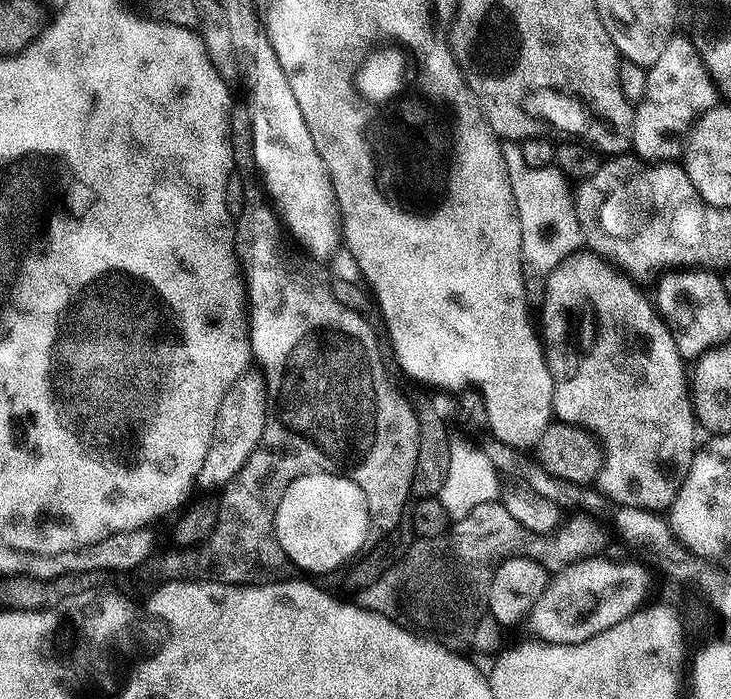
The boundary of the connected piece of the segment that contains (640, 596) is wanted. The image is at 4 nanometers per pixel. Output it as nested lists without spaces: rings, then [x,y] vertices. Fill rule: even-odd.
[[[591,558],[565,563],[560,572],[551,577],[548,589],[534,606],[532,615],[528,617],[527,627],[532,627],[533,637],[546,644],[577,644],[586,642],[586,638],[594,638],[594,634],[602,634],[602,630],[610,630],[618,622],[639,612],[648,596],[648,572],[640,564],[631,564],[628,560],[602,560]]]

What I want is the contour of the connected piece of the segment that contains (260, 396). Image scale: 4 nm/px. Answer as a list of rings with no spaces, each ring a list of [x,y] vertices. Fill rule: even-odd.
[[[249,370],[236,381],[231,392],[224,398],[224,404],[216,416],[216,435],[212,438],[212,445],[206,454],[206,462],[196,484],[204,488],[223,490],[246,466],[246,462],[254,455],[260,443],[266,439],[268,431],[268,388],[261,373]]]

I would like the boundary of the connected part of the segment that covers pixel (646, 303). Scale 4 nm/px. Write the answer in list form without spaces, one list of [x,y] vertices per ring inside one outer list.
[[[581,250],[570,254],[550,274],[550,278],[544,287],[544,299],[538,320],[542,325],[542,343],[544,356],[548,359],[548,369],[554,382],[554,398],[552,399],[552,411],[555,419],[561,424],[577,424],[592,433],[600,441],[604,449],[604,465],[600,467],[598,477],[599,491],[616,506],[645,508],[651,510],[664,510],[669,507],[676,496],[678,476],[672,473],[672,463],[680,456],[680,440],[672,432],[680,432],[683,428],[693,427],[694,413],[692,410],[692,398],[690,395],[690,380],[684,368],[686,361],[681,356],[674,338],[670,334],[664,317],[660,315],[655,303],[643,292],[641,285],[631,276],[624,275],[615,264],[609,264],[603,256],[596,255],[591,250]]]

